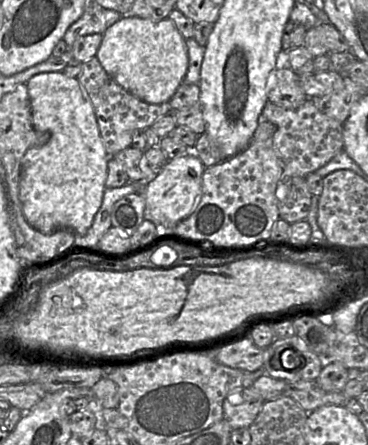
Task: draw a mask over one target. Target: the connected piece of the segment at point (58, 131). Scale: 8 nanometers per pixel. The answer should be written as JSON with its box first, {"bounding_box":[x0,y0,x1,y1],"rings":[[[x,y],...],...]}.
{"bounding_box":[19,72,114,237],"rings":[[[42,72],[31,77],[26,83],[26,86],[30,100],[33,127],[37,134],[37,144],[27,150],[22,160],[19,200],[23,215],[30,226],[42,233],[51,234],[58,229],[68,229],[74,232],[78,237],[83,237],[91,227],[94,217],[101,206],[106,188],[105,182],[107,179],[108,160],[109,157],[114,156],[109,156],[105,150],[90,98],[77,78],[68,77],[63,72]]]}

